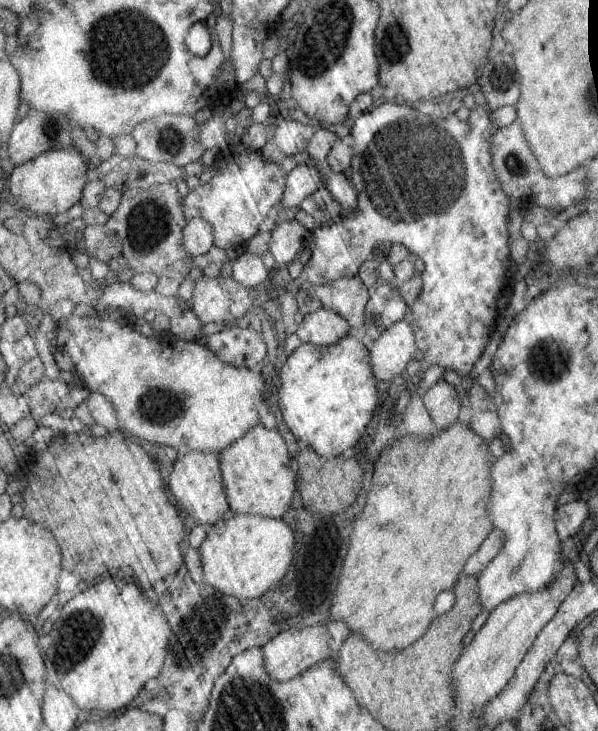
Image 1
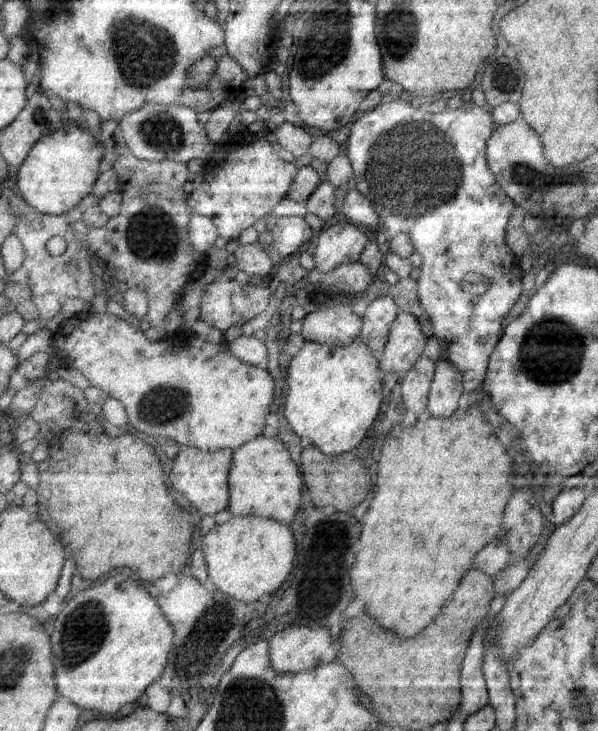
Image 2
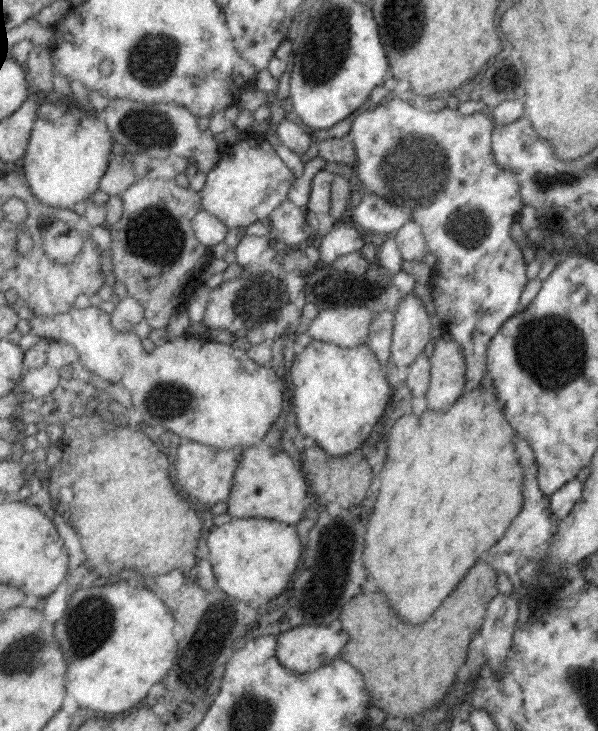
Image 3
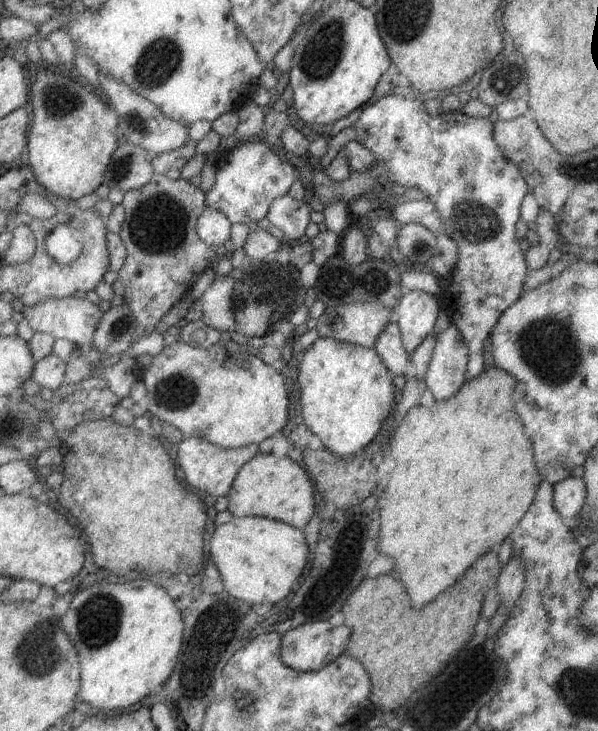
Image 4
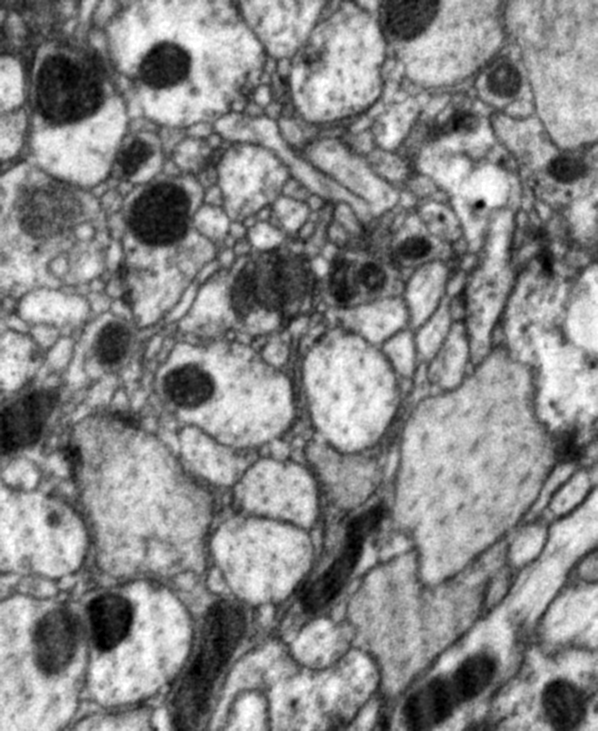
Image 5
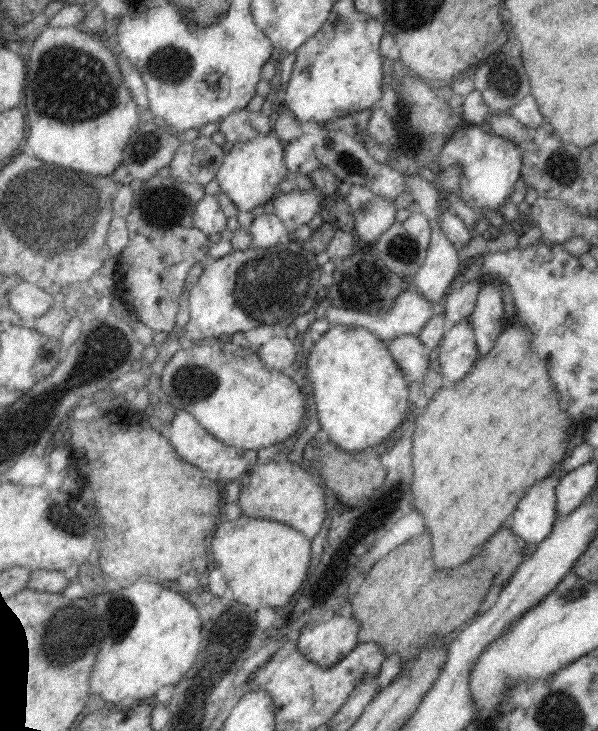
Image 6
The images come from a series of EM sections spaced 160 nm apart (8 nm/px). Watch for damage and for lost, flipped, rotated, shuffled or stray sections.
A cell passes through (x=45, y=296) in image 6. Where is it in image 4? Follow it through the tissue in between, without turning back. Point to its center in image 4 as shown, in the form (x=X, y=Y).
(x=78, y=320)

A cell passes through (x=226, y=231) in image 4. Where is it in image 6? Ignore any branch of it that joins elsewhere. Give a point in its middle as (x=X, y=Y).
(x=210, y=216)

